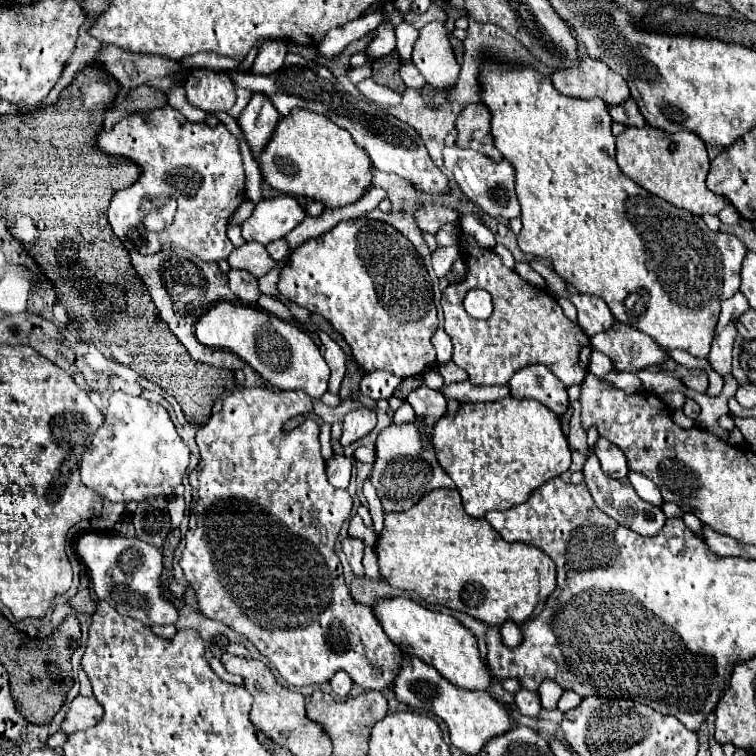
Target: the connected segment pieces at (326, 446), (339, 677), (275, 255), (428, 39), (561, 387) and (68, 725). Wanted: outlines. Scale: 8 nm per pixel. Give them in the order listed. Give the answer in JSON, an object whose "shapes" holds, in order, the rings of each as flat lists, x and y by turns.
{"shapes":[[[321,426,321,450,323,450,323,458,325,458,325,460,333,456,331,436,329,436,329,426]],[[337,672,337,674,329,680,329,684,331,684,333,692,335,692,339,698,347,698,347,694,349,694,349,690,351,690,351,686,353,686,351,678,349,678,345,672]],[[275,240,275,242,271,242,271,244,267,246,267,252,271,254,271,258,273,258,275,262,279,262,279,260,283,260,283,258,287,256,289,244,287,244,287,240]],[[429,22,421,30,421,36,419,36,419,40,415,42,415,48,413,48,413,64,419,68,419,72,425,76,425,80,433,88,445,88,445,86,457,82,459,64,455,62,455,54,453,54,451,42,449,42,449,34,447,34,443,22]],[[541,364,519,370,509,380,509,390,511,390,511,398,539,400,557,416,563,416,569,406,565,384,557,376,553,376,547,366]],[[77,696,69,706,69,712,61,724,61,730,65,734,73,734,73,732,91,728,101,720,101,716,103,716,103,708,93,696,89,698]]]}

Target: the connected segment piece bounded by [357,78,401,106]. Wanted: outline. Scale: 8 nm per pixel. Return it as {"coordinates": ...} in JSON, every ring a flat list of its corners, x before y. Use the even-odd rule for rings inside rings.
{"coordinates":[[371,78,363,80,363,82,357,84,357,86,363,86,363,94,365,94,371,102,379,102,381,106,393,106,393,104,397,104,397,102,401,100,401,96,399,96,397,92,393,92,393,90,389,90,389,88,385,88,385,86,379,86,379,84,373,82]]}

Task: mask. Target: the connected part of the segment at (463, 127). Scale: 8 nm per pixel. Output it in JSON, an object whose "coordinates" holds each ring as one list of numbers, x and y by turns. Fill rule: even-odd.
{"coordinates":[[479,102,479,104,465,106,455,122,455,128,459,132,457,146,479,150,499,162,503,154,493,146,493,136,489,134,489,120,491,114,485,104]]}

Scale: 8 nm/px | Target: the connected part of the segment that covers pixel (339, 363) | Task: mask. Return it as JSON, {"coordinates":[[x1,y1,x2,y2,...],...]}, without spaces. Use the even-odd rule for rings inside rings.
{"coordinates":[[319,330,319,338,325,346,325,362,331,368,331,380,329,380,329,392,339,392,343,376,345,376,345,352,335,344,325,332]]}

